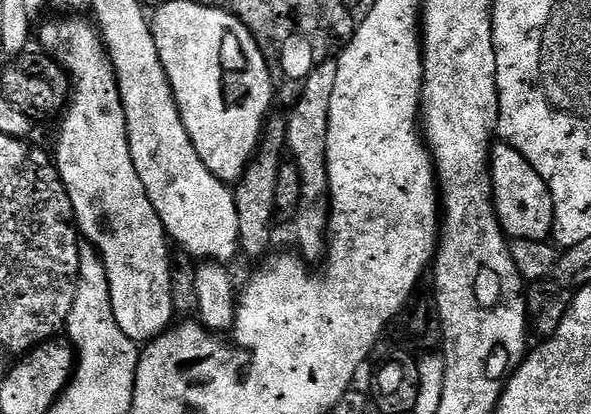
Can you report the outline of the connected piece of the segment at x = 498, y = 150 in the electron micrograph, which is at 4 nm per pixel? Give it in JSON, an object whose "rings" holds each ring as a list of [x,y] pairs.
{"rings":[[[495,145],[490,156],[490,176],[494,179],[494,204],[498,222],[511,239],[547,241],[554,229],[554,201],[548,192],[548,184],[528,164],[528,160],[515,146]]]}

